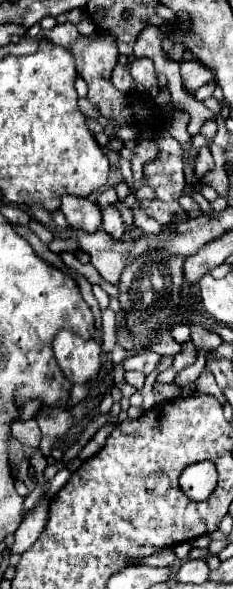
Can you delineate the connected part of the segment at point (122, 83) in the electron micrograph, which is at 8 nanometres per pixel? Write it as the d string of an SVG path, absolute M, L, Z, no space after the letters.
M119 63L119 65L113 69L111 81L113 81L113 85L115 85L117 89L121 89L123 93L129 93L129 91L135 87L135 81L133 81L133 77L131 77L131 73L129 73L129 65L123 65L123 63Z

